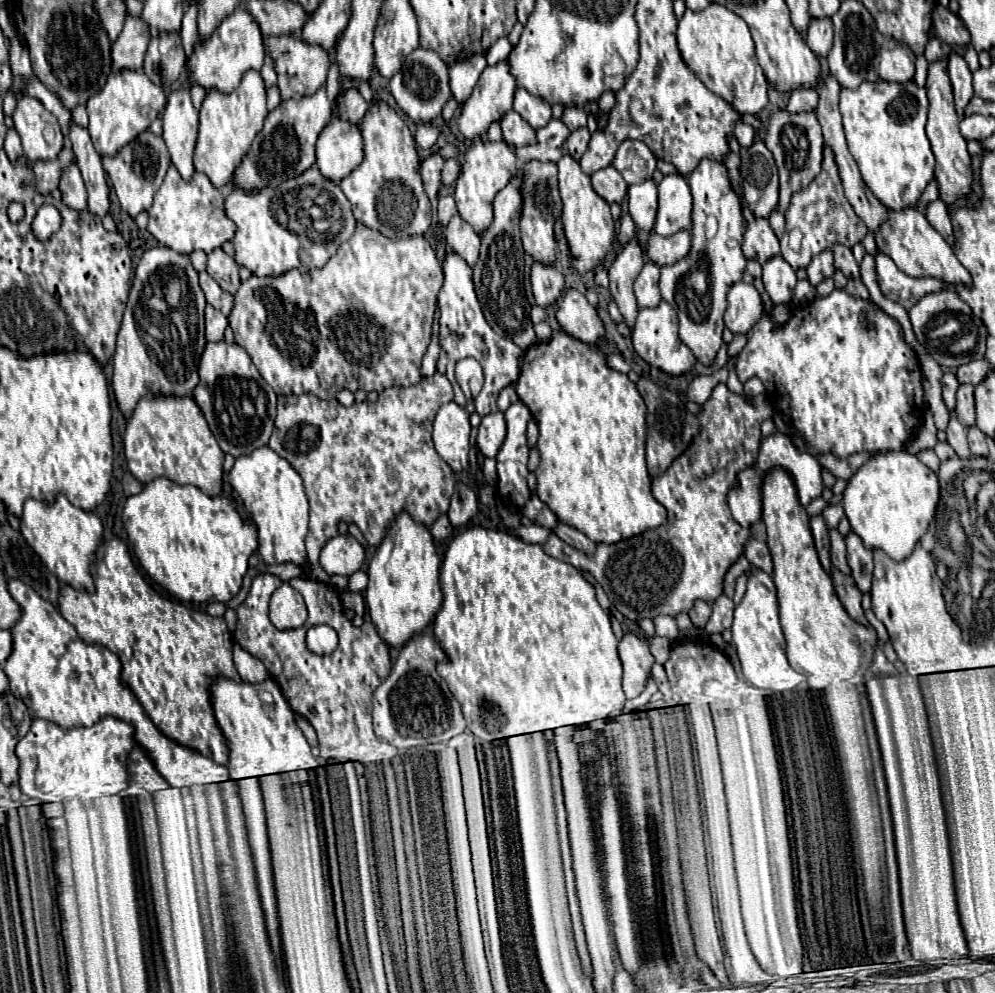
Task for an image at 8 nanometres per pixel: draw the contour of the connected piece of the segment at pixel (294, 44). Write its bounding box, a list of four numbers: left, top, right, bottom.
[264,35,330,99]

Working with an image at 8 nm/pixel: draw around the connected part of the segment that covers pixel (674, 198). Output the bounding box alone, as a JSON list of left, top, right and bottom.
[654,175,692,235]

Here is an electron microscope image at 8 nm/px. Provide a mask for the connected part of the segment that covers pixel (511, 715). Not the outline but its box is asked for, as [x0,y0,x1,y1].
[434,527,626,741]

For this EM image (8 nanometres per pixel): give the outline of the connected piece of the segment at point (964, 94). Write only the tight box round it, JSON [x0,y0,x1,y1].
[946,51,974,115]

